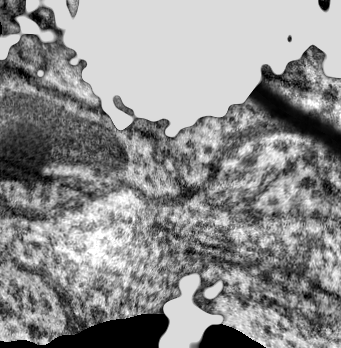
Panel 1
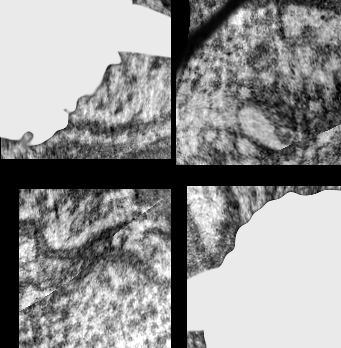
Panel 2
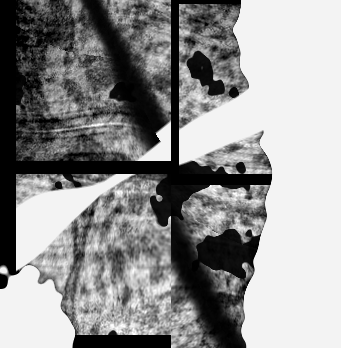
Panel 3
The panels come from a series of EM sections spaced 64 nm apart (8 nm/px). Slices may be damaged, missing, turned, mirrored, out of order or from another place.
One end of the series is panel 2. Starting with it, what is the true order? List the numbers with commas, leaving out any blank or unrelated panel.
2, 1, 3

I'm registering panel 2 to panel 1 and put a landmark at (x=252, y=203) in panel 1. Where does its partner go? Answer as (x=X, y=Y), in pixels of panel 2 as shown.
(x=319, y=74)

